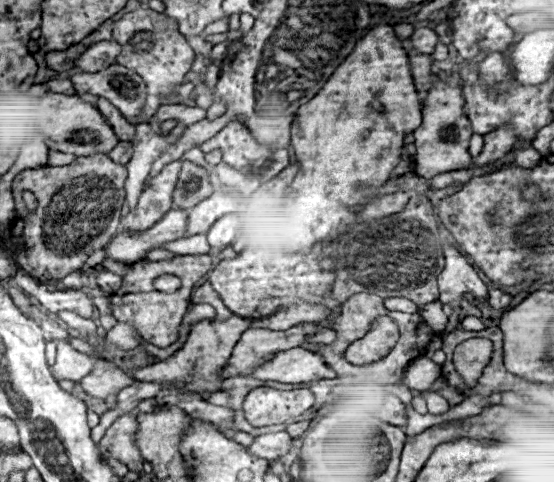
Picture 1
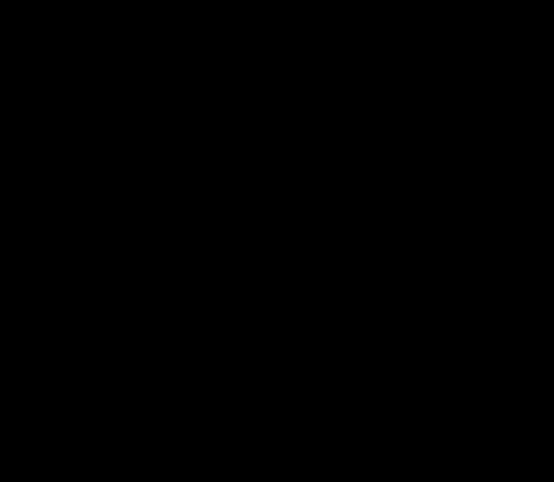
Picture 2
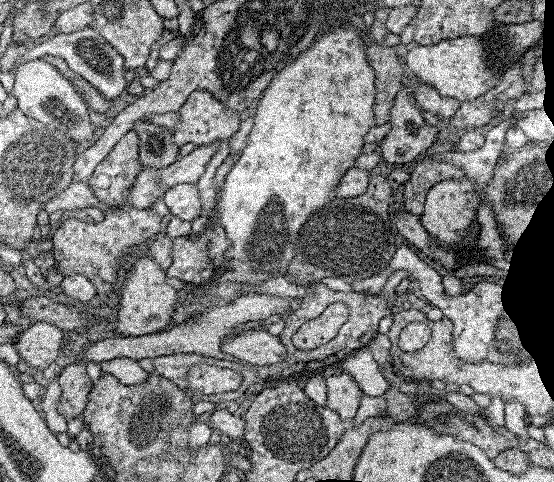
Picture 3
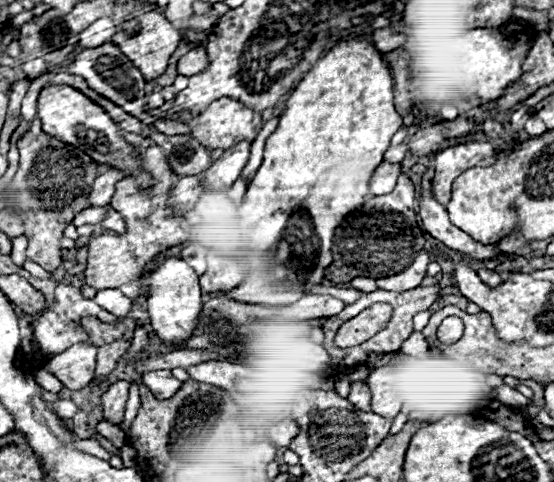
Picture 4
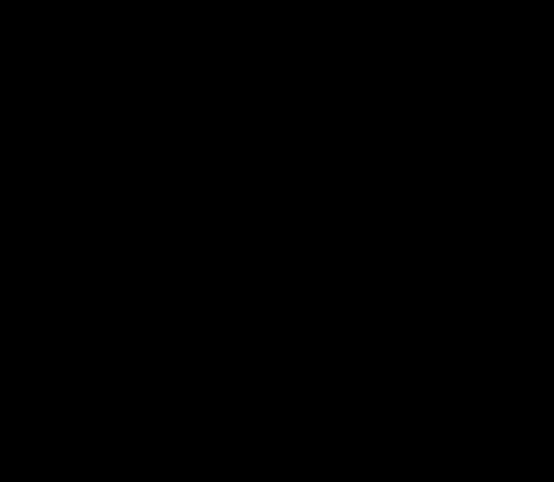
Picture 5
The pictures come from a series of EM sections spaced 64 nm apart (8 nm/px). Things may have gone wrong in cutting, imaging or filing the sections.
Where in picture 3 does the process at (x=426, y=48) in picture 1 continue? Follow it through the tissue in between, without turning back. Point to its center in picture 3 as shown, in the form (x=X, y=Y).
(x=397, y=18)

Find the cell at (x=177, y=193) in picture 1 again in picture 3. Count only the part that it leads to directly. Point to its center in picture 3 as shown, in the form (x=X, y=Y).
(x=157, y=148)

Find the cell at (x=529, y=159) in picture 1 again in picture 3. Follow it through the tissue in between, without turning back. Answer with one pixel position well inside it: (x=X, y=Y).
(x=471, y=142)

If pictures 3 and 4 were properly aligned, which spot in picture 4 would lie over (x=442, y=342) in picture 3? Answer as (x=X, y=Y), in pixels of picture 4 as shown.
(x=478, y=334)

